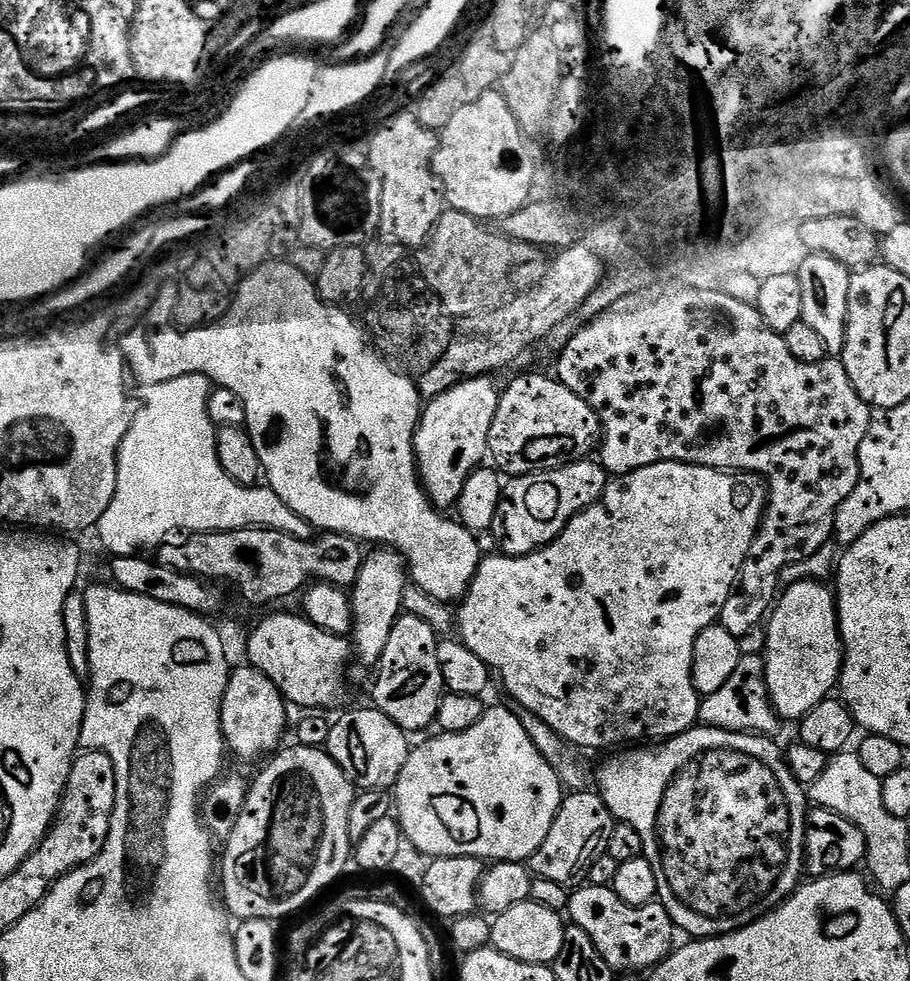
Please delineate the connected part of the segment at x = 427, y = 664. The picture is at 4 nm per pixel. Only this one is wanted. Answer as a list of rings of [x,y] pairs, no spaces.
[[[401,614],[390,630],[379,664],[375,665],[376,685],[372,688],[371,703],[403,732],[415,734],[436,724],[438,706],[446,694],[442,670],[438,670],[437,643],[438,635],[429,622]]]

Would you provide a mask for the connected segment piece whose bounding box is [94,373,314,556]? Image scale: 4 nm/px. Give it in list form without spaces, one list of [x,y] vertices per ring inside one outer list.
[[[200,373],[183,376],[182,378],[174,378],[171,379],[170,382],[164,382],[162,384],[149,384],[143,389],[144,396],[142,395],[140,413],[136,415],[134,422],[130,426],[130,430],[126,434],[126,438],[120,443],[120,452],[116,456],[118,478],[116,479],[114,498],[110,502],[106,514],[102,514],[102,518],[96,523],[94,529],[95,535],[100,535],[100,544],[108,551],[108,554],[111,554],[112,556],[134,556],[148,550],[144,548],[153,547],[152,549],[155,549],[171,537],[168,536],[171,532],[184,532],[180,534],[199,534],[202,532],[233,532],[239,528],[269,528],[275,532],[285,532],[299,540],[312,539],[314,535],[312,524],[306,522],[298,514],[294,514],[294,510],[290,510],[290,506],[286,506],[286,502],[282,502],[282,498],[278,498],[274,494],[272,488],[267,486],[239,484],[237,480],[230,478],[226,474],[226,470],[222,470],[220,459],[218,458],[218,450],[216,449],[216,434],[218,430],[210,418],[208,410],[211,389],[211,381]]]

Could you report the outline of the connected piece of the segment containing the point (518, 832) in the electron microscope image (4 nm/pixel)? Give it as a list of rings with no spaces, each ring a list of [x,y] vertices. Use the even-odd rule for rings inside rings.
[[[508,706],[502,708],[489,707],[470,726],[470,730],[461,732],[446,732],[436,734],[433,740],[428,740],[425,744],[420,744],[409,751],[406,758],[406,766],[402,766],[402,774],[396,779],[394,785],[394,812],[400,822],[400,829],[404,832],[404,839],[409,845],[413,844],[420,852],[425,852],[428,858],[439,858],[442,856],[474,856],[484,862],[499,862],[502,860],[514,860],[517,862],[531,861],[532,855],[546,842],[548,826],[554,822],[554,818],[560,809],[562,799],[562,785],[555,770],[548,764],[546,758],[542,756],[531,742],[530,737],[524,731],[521,722],[515,717]]]

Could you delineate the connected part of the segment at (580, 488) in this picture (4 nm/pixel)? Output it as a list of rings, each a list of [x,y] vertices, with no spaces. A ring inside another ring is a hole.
[[[595,459],[575,460],[561,468],[542,470],[525,476],[513,476],[503,485],[498,514],[494,514],[491,526],[492,537],[496,539],[496,547],[506,556],[525,556],[535,552],[537,548],[544,548],[554,542],[566,530],[566,526],[582,510],[594,506],[602,498],[610,479],[610,474]]]

